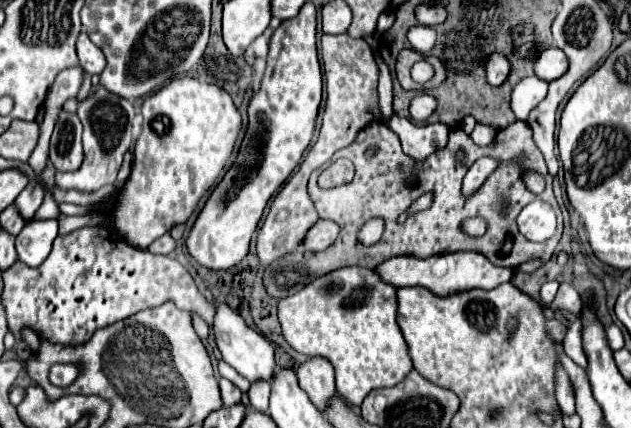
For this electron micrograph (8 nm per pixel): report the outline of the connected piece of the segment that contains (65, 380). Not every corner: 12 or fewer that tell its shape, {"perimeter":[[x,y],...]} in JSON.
{"perimeter":[[74,364],[52,366],[52,384],[66,387],[78,376],[78,366]]}

